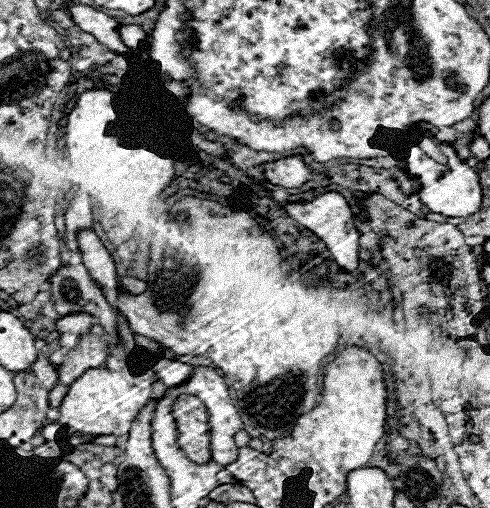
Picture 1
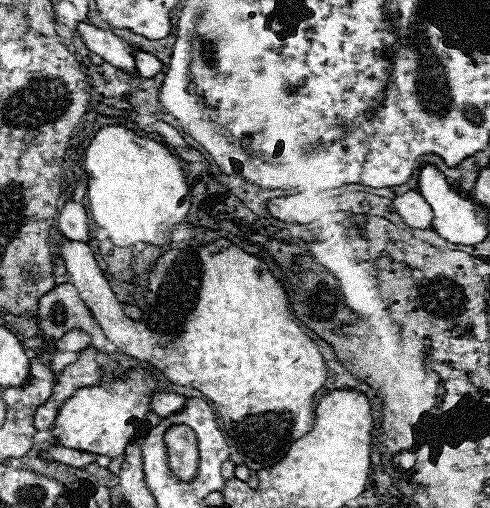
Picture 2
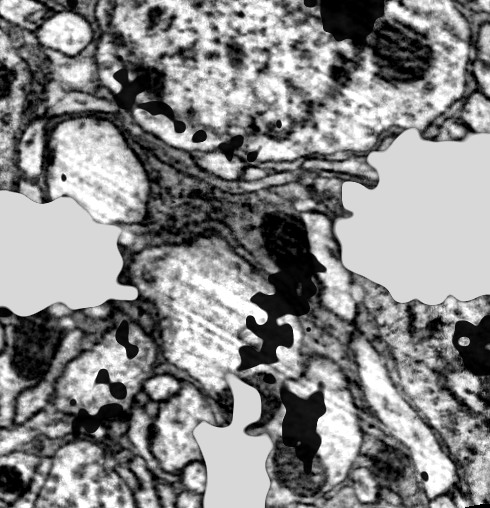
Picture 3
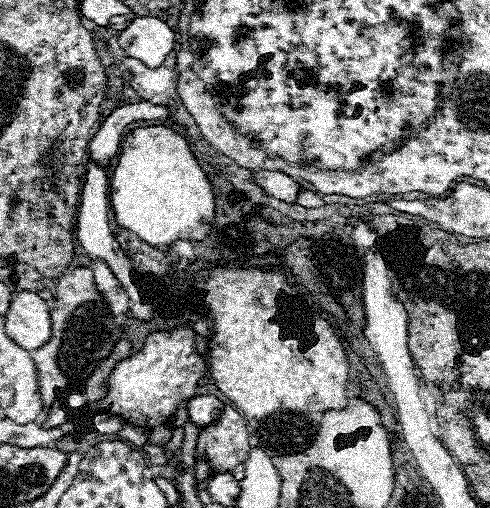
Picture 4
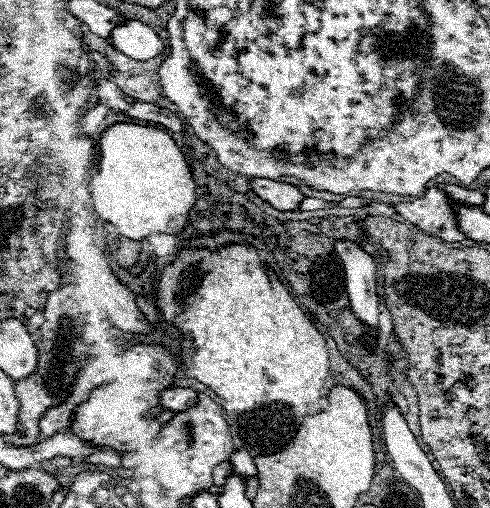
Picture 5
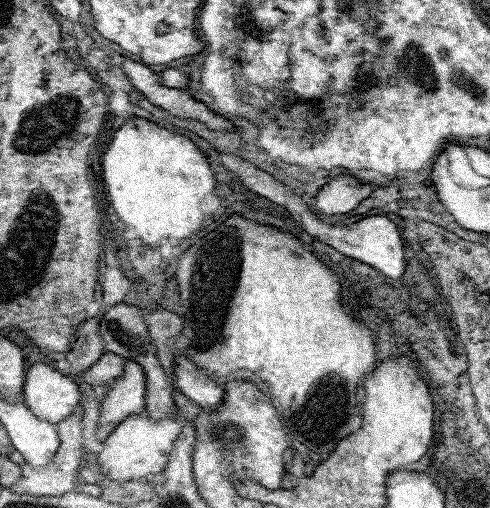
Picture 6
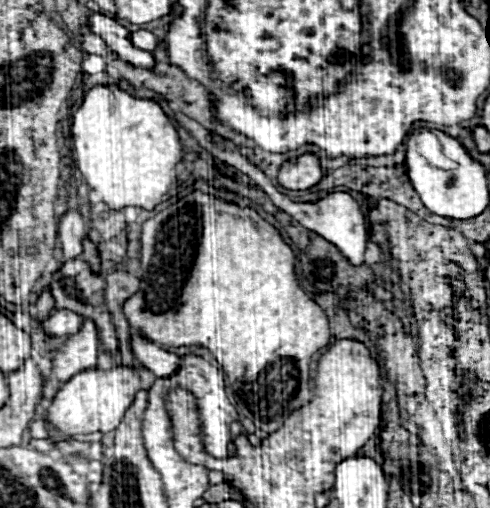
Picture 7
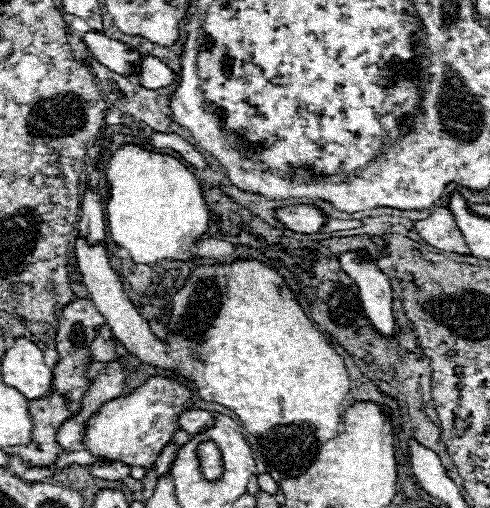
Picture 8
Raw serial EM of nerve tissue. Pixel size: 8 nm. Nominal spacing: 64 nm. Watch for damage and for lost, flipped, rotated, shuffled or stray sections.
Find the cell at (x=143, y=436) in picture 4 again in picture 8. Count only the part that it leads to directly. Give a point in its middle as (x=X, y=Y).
(x=115, y=470)

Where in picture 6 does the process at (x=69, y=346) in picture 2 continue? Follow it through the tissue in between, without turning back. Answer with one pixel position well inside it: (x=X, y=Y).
(x=111, y=366)

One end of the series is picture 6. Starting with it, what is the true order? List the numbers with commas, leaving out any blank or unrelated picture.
6, 7, 1, 2, 8, 5, 3, 4

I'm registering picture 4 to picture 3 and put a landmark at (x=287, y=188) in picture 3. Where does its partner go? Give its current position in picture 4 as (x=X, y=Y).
(x=351, y=219)

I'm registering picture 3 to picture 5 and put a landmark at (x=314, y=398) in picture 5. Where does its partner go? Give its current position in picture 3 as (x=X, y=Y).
(x=293, y=363)

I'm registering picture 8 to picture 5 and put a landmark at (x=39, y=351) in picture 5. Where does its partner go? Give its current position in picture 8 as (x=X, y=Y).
(x=52, y=365)

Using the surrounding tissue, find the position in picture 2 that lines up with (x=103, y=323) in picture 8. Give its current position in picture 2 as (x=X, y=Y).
(x=80, y=310)

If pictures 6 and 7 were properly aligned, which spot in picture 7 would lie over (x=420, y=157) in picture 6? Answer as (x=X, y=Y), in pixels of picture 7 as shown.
(x=389, y=136)

